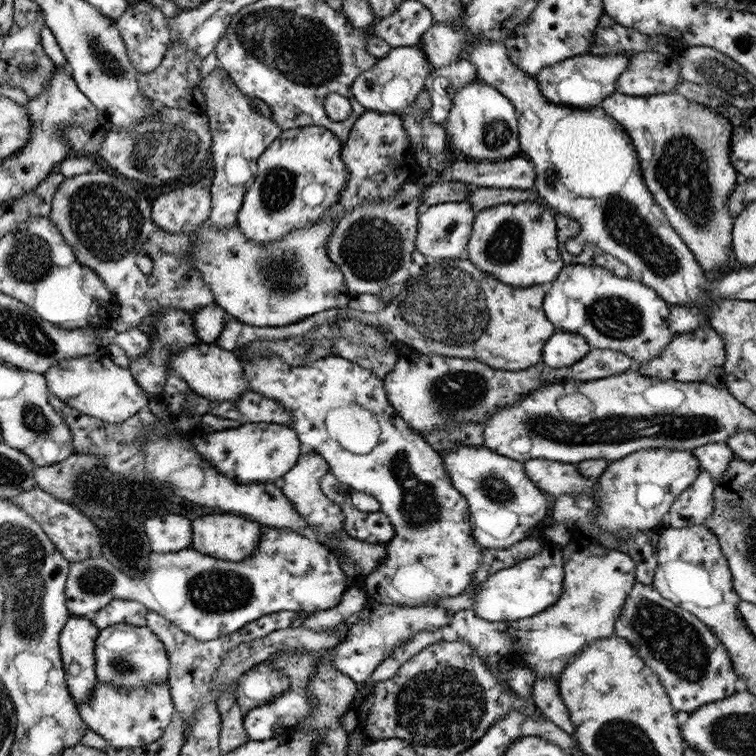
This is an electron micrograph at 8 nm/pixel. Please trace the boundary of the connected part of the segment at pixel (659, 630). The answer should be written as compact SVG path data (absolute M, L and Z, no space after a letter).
M635 581L625 602L621 605L620 615L613 623L615 636L624 638L633 647L636 656L643 661L649 670L659 678L671 707L675 712L689 714L709 702L729 698L737 692L737 676L732 670L730 658L721 641L694 614L675 606L663 598L655 587Z

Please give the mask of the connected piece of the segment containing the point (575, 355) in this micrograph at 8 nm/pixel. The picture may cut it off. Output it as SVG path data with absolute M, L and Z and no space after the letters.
M559 331L545 341L541 356L548 367L568 367L580 361L589 349L590 346L582 336Z

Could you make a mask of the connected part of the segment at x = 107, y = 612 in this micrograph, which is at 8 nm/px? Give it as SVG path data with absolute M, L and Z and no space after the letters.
M113 599L97 612L89 614L93 626L99 630L114 624L146 626L145 608L140 602L127 599Z

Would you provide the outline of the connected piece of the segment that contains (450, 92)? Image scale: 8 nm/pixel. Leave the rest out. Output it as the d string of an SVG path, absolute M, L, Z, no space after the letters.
M465 58L431 70L423 85L423 89L430 96L430 119L434 123L443 124L449 112L450 97L454 96L462 86L465 86L465 83L476 78L476 66Z

